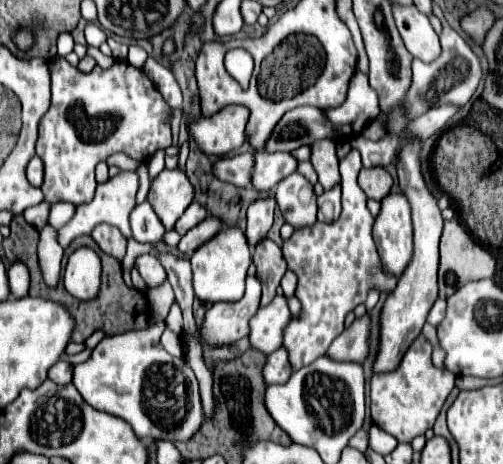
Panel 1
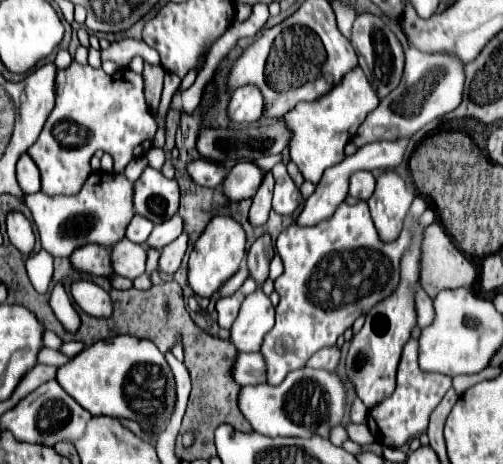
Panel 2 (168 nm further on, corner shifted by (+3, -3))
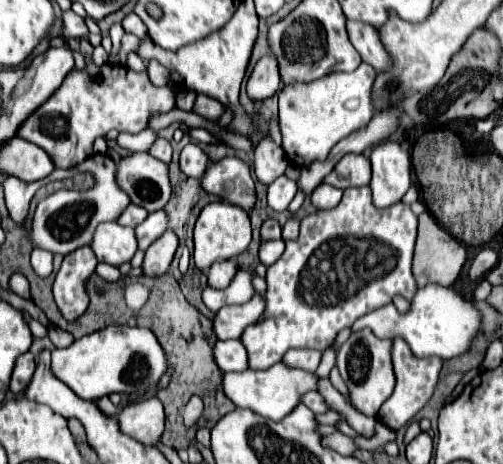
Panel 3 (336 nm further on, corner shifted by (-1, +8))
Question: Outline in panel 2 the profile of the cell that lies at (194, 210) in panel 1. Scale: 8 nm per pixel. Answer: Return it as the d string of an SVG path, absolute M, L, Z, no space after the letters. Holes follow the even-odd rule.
M173 216L169 220L165 220L163 224L157 224L147 240L147 246L151 248L163 248L167 246L169 242L173 242L181 232L185 230L185 222L181 220L181 216Z

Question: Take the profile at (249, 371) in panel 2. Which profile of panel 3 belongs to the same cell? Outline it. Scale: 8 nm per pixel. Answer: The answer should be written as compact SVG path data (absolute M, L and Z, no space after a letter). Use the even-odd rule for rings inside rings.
M237 339L217 341L213 345L213 359L217 361L217 367L223 373L227 373L227 371L243 371L247 367L245 347Z

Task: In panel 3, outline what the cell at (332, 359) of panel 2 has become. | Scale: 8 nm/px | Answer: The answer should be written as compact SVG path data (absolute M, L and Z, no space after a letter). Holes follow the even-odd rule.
M291 349L283 355L283 365L293 369L307 369L311 373L315 373L319 361L321 361L321 351L315 349Z

